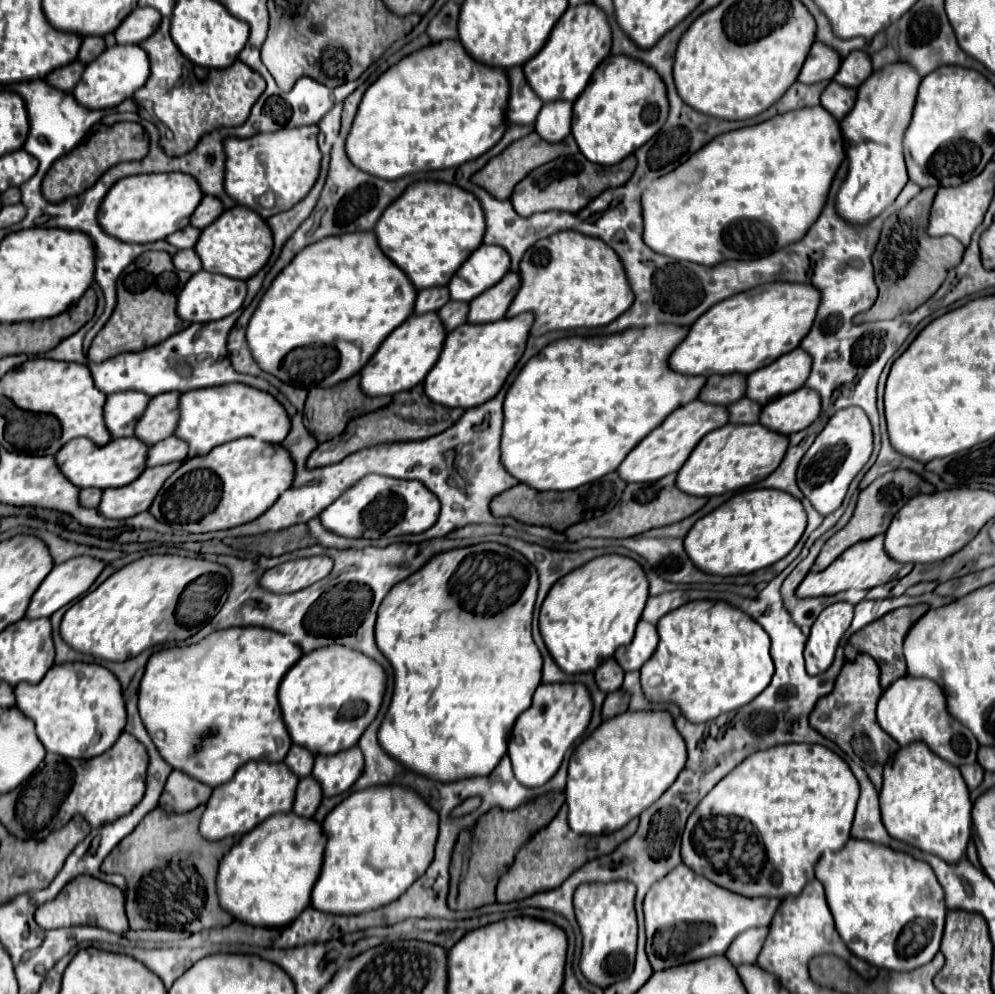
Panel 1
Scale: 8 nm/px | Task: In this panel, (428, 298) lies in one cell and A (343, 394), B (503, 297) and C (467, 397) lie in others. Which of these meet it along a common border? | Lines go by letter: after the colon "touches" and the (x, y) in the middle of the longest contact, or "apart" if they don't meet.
A: apart
B: apart
C: apart

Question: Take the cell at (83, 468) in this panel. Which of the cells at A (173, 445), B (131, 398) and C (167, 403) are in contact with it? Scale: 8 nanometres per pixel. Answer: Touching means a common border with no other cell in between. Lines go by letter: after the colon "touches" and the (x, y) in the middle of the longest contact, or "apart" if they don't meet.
A: touches (146, 456)
B: touches (122, 437)
C: touches (140, 440)

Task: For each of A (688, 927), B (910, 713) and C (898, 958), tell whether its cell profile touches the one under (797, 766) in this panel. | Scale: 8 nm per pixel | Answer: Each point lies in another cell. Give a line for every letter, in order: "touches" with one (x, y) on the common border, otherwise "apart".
A: touches (724, 887)
B: apart
C: touches (827, 852)

